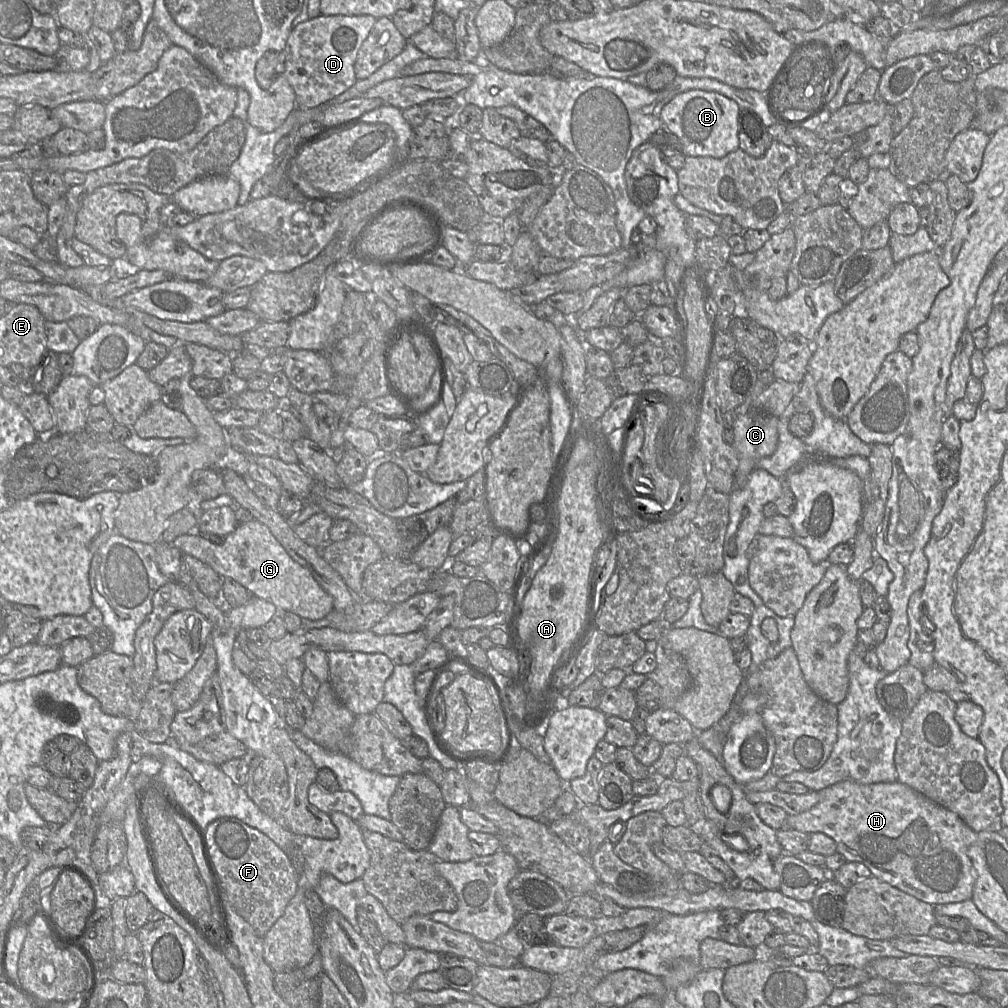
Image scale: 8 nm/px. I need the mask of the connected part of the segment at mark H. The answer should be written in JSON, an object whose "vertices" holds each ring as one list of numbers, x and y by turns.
{"vertices":[[843,780,819,791,819,802,811,809,797,815,788,815,784,828,794,829,808,834,824,833,831,837,837,845,837,852,842,854,847,862,859,862,871,871,872,876,887,882,893,887,932,906,961,902,972,899,975,884,975,873,971,859,968,856,969,847,976,841,977,832,973,831,957,814,929,800,909,786,896,781,891,783,862,784,853,780]]}

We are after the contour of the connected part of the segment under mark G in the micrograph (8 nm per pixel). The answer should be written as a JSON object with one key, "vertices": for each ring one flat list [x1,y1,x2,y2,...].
{"vertices":[[256,519,239,524,226,536,223,544,213,544,198,532,192,532,177,537,172,543,182,554,191,555,210,566,222,578,231,578,244,586,251,596,273,603,278,611,288,611,297,614,303,620,321,620,334,610,333,598,318,584,312,573,296,562,283,548,270,529]]}

